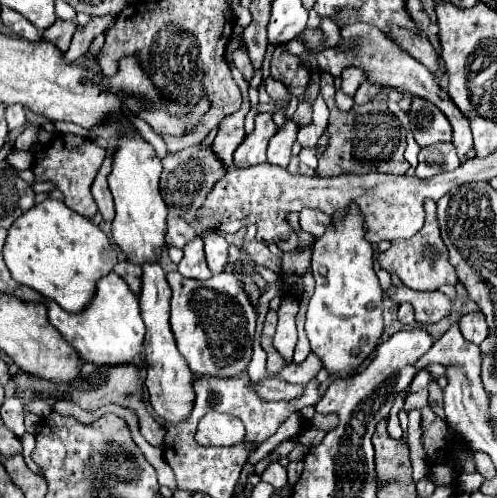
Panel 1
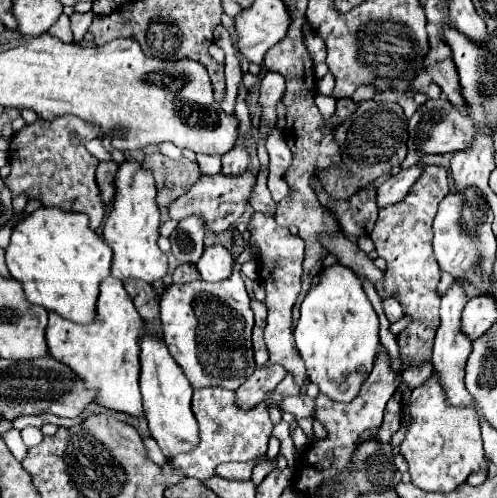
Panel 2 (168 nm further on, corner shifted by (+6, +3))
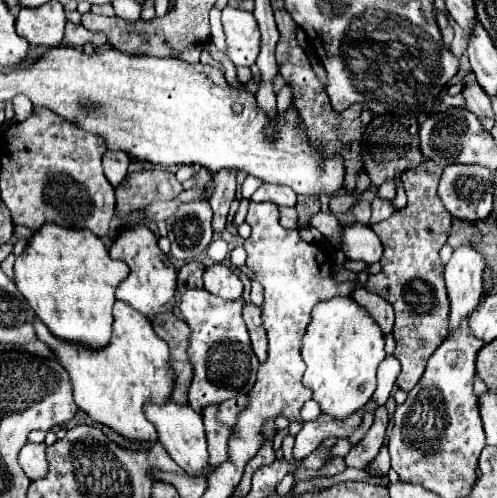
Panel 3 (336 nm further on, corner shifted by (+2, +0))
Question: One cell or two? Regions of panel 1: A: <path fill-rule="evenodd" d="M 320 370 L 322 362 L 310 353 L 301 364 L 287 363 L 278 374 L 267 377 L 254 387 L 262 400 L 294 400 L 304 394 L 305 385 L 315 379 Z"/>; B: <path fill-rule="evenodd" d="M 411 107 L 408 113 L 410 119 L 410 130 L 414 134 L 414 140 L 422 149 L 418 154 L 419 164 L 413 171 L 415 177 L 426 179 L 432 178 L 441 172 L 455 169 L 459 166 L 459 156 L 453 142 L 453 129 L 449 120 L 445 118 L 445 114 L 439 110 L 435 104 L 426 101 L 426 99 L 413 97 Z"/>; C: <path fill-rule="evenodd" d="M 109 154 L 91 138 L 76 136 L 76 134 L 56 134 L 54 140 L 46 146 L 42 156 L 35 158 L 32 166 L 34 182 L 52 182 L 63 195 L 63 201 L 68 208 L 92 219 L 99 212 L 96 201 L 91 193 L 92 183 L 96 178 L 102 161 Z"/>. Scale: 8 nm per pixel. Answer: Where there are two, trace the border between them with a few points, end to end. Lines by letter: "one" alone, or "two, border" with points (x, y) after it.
A: two, border (274, 377), (290, 383), (304, 385)
B: two, border (451, 143), (438, 142), (422, 148)
C: one

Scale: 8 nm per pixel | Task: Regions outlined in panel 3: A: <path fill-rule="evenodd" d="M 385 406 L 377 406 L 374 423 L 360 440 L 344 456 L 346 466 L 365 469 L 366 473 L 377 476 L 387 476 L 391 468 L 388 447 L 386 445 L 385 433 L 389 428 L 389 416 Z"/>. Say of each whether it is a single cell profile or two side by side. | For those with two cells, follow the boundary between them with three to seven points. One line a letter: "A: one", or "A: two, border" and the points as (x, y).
A: two, border (385, 444), (375, 456), (365, 468)

